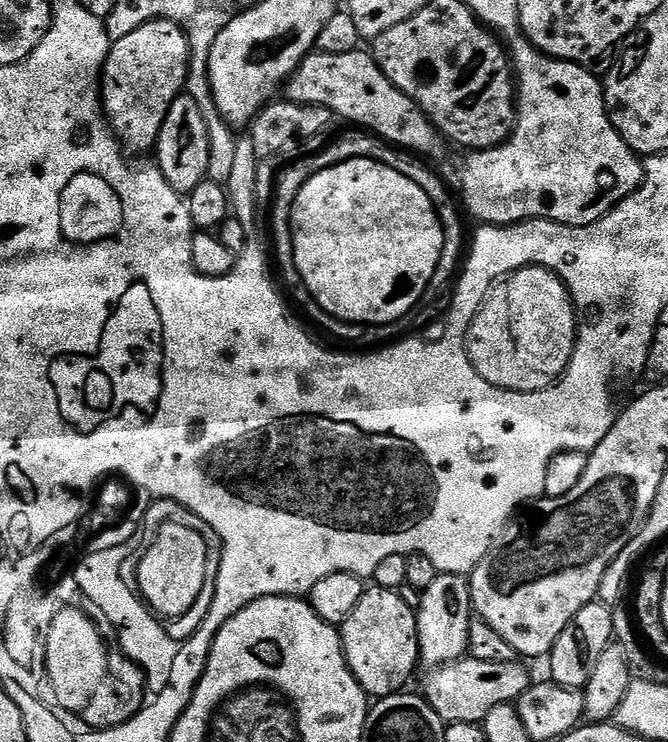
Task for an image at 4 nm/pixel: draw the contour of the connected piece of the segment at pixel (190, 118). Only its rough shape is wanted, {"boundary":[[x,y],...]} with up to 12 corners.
{"boundary":[[181,94],[156,139],[155,163],[175,192],[208,179],[210,133]]}

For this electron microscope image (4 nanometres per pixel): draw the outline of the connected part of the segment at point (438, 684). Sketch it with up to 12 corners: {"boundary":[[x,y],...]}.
{"boundary":[[461,658],[422,695],[449,724],[515,705],[533,677],[517,662]]}

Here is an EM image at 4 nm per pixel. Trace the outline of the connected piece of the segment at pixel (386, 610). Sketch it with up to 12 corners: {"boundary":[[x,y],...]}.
{"boundary":[[372,586],[339,629],[369,698],[411,685],[416,613]]}

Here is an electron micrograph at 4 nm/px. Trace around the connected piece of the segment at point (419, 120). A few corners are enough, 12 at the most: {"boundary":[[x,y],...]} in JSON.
{"boundary":[[364,50],[313,51],[288,80],[295,104],[397,149],[436,156],[436,125]]}

